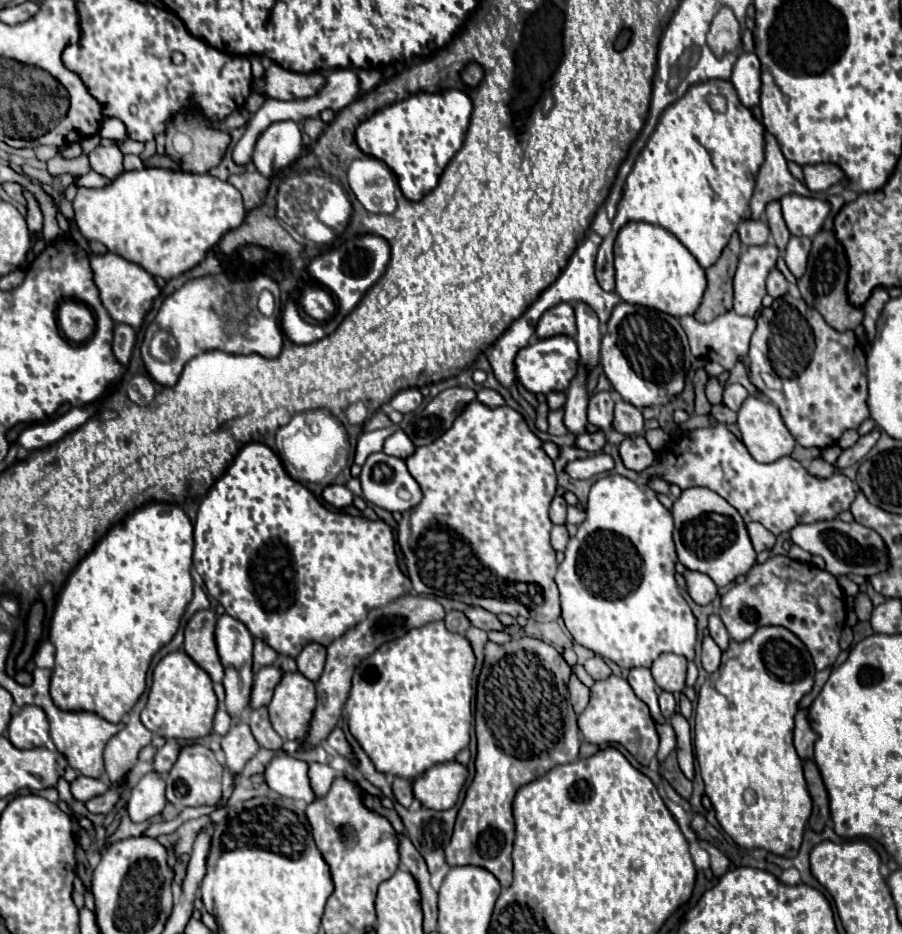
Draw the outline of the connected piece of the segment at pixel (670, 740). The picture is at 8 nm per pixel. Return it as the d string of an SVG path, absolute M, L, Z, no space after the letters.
M656 722L656 732L658 732L658 738L660 738L658 760L664 762L664 758L676 748L676 734L674 734L674 728L670 726L670 722L664 722L664 724Z

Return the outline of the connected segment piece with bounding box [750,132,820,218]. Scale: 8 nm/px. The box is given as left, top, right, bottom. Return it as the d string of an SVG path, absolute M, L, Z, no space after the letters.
M766 132L764 142L766 142L764 164L760 166L760 170L754 178L756 186L754 186L754 194L750 200L750 216L760 218L764 214L764 204L768 204L768 200L778 200L778 198L786 196L788 192L818 198L820 194L808 192L808 188L804 188L804 184L790 174L790 170L786 166L786 158L784 158L776 138Z

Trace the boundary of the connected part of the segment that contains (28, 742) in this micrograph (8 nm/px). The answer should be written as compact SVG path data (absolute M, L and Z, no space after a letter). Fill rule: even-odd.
M24 706L20 714L12 716L8 726L8 738L16 748L30 750L30 748L46 746L50 734L48 734L48 720L42 708Z

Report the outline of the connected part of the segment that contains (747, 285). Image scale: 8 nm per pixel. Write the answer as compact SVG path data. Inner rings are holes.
M768 242L750 246L740 254L734 276L734 312L742 316L756 316L766 294L766 276L776 266L780 250Z

